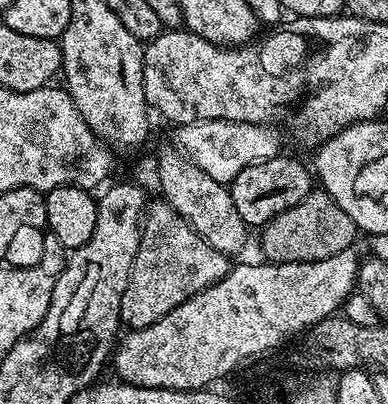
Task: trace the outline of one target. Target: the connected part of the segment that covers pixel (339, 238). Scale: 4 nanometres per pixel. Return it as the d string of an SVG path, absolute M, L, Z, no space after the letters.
M313 190L290 210L282 210L269 224L263 225L260 236L260 248L264 251L263 259L274 264L290 262L318 262L322 258L334 258L342 250L353 247L357 242L356 223L323 190Z

